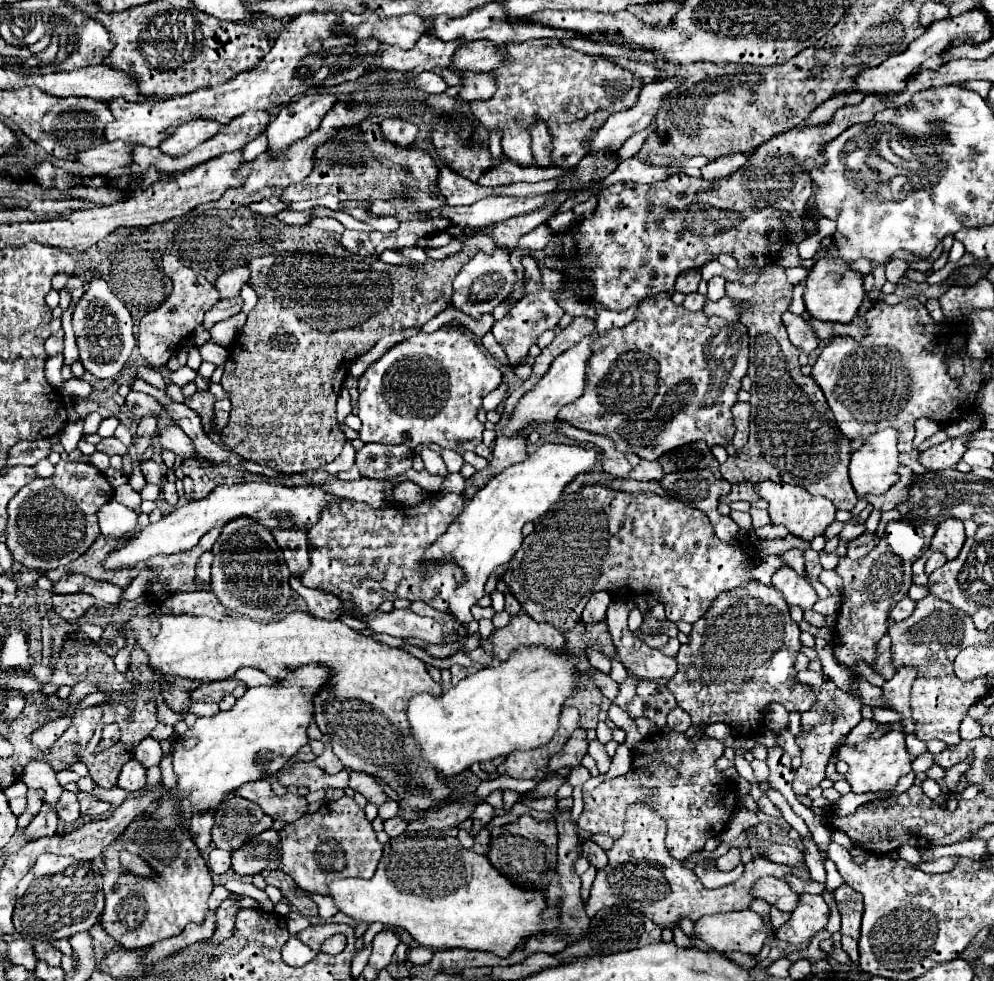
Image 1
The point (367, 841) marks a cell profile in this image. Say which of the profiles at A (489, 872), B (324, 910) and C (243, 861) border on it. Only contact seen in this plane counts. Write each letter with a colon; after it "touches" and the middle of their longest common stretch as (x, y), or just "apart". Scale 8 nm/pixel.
A: touches (357, 877)
B: touches (315, 892)
C: touches (279, 849)

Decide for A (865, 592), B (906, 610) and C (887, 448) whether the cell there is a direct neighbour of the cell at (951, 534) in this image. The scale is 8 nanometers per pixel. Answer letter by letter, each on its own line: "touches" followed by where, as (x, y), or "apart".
A: touches (932, 536)
B: apart
C: apart

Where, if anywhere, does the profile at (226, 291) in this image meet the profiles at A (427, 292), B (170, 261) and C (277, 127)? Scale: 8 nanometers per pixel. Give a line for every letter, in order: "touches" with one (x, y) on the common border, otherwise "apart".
A: touches (249, 272)
B: touches (218, 292)
C: apart

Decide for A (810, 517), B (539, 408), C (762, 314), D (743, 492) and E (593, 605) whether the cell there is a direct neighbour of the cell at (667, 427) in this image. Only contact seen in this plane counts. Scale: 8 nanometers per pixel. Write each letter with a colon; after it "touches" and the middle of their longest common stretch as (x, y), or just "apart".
A: apart
B: touches (584, 380)
C: touches (748, 343)
D: apart
E: apart

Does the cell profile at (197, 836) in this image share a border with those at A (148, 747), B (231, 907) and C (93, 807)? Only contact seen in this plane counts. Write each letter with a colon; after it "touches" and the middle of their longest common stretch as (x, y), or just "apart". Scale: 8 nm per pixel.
A: apart
B: apart
C: apart

